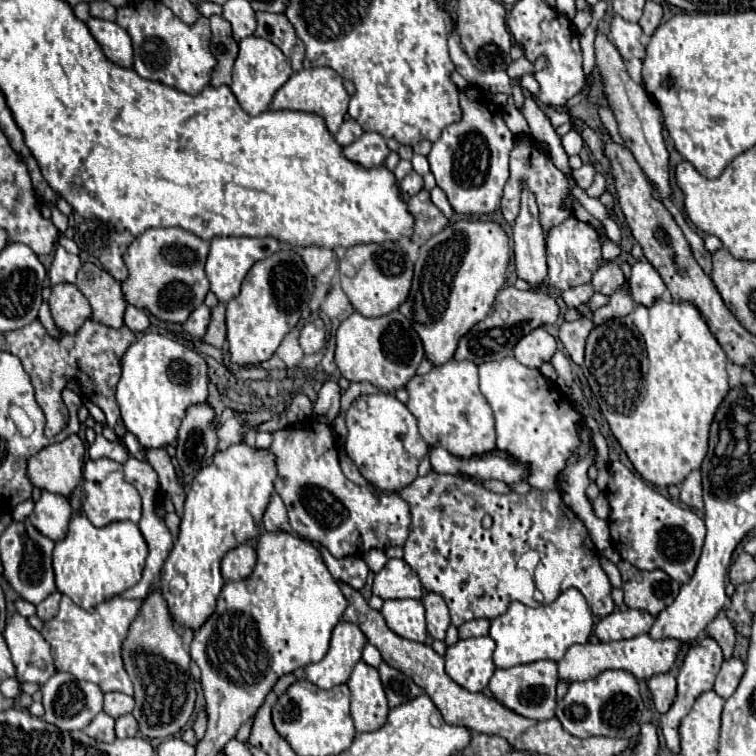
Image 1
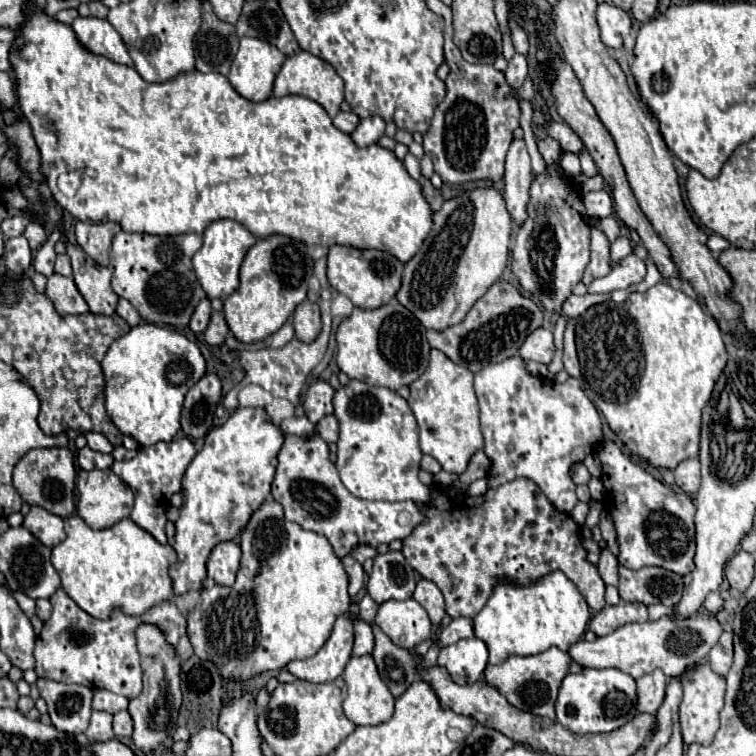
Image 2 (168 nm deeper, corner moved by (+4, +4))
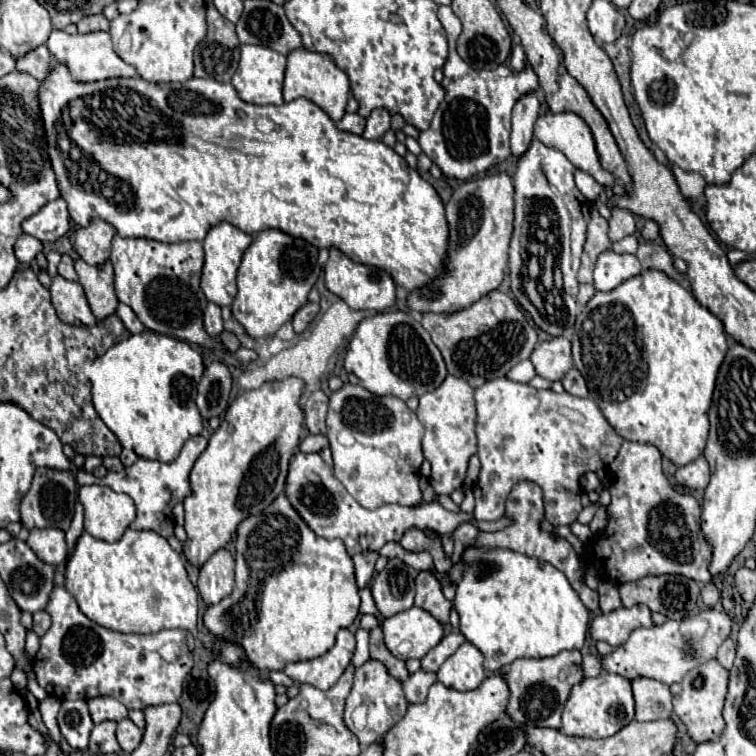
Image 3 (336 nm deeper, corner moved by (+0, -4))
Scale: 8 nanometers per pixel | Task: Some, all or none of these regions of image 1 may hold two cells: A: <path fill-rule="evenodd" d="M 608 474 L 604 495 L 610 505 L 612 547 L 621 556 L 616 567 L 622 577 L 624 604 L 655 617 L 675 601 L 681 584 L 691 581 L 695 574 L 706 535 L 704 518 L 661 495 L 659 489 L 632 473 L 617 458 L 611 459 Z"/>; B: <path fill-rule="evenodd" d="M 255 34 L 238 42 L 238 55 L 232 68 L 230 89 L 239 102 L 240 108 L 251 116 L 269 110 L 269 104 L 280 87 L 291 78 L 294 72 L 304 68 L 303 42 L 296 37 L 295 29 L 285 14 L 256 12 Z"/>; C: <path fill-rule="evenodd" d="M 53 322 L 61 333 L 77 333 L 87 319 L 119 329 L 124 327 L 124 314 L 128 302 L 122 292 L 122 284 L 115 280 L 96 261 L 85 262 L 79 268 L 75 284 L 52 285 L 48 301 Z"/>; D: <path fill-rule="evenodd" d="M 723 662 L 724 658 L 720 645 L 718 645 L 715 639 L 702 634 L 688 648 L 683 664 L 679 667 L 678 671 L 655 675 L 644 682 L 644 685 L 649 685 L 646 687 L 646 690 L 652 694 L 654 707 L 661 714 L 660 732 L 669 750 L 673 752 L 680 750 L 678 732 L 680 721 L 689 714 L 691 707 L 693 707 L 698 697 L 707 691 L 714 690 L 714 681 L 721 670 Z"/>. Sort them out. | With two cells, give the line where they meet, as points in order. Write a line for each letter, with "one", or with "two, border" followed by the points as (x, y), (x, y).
A: two, border (621, 560), (626, 560), (640, 569), (662, 569), (680, 584)
B: two, border (253, 34), (270, 40), (288, 60), (293, 72)
C: two, border (73, 284), (86, 298), (90, 305), (92, 317)
D: two, border (675, 671), (676, 696), (670, 707), (661, 714)

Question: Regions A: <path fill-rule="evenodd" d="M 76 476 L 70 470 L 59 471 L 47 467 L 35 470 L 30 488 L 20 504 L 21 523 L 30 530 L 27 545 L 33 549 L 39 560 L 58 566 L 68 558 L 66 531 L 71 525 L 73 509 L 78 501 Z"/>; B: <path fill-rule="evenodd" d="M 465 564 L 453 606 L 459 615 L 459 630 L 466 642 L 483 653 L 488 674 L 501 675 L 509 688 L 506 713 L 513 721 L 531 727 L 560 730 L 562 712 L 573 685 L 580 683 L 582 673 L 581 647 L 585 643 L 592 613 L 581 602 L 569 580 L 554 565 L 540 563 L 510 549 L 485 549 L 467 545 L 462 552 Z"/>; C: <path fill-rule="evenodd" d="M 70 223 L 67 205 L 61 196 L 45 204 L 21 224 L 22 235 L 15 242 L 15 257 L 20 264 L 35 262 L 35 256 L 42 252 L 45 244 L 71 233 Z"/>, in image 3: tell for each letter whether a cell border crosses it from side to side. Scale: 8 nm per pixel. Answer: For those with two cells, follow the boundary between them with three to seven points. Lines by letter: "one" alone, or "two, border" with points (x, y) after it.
A: two, border (29, 529), (34, 527), (55, 527), (65, 532)
B: two, border (579, 650), (563, 649), (552, 656), (542, 658), (515, 658), (496, 672)
C: two, border (22, 234), (30, 234), (44, 244)

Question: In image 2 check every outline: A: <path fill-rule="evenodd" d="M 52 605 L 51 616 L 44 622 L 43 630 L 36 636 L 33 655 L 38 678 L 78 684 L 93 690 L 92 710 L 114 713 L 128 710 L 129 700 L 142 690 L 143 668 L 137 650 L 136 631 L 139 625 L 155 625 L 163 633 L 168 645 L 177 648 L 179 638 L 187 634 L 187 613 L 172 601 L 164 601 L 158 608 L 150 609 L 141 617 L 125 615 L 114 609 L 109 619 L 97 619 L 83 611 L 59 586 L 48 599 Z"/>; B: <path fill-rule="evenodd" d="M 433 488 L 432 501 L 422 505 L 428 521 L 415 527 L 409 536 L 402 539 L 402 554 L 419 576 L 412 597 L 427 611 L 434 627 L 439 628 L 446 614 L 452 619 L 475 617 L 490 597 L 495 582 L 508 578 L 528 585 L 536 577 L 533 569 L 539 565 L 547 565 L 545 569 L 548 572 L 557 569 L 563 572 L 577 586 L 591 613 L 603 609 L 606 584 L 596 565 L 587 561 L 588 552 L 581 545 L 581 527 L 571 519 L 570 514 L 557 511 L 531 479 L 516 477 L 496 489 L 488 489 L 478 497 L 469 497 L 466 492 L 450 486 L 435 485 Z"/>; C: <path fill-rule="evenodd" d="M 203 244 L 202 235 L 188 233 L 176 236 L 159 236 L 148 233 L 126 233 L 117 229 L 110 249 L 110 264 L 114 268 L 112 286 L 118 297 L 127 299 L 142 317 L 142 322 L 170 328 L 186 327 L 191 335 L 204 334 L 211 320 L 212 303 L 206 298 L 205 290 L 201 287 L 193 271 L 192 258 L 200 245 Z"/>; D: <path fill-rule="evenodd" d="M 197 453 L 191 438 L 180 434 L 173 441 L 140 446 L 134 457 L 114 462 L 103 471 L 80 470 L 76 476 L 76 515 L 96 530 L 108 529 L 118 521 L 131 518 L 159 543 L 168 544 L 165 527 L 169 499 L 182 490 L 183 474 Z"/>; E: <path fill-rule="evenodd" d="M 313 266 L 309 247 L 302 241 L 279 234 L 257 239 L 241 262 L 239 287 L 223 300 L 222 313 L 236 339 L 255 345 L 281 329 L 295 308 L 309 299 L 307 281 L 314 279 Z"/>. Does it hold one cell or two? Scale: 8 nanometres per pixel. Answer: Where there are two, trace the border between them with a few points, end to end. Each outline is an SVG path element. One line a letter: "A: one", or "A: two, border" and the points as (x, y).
A: two, border (93, 690), (95, 688), (106, 688), (122, 694), (128, 700)
B: two, border (419, 577), (428, 578), (436, 585), (442, 594), (446, 613)
C: two, border (205, 298), (195, 306), (188, 326)
D: two, border (110, 468), (133, 493), (130, 517)
E: one

